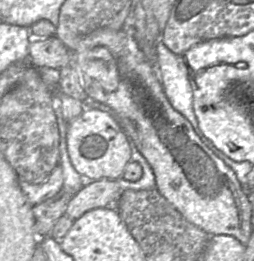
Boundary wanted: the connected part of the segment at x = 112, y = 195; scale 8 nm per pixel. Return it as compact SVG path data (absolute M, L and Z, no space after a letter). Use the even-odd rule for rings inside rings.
M87 180L79 192L72 197L64 213L72 219L77 219L94 208L118 209L118 200L123 191L116 180Z

